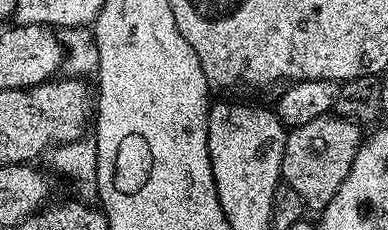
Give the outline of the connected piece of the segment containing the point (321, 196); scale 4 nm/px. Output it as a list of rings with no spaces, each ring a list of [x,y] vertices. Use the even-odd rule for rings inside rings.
[[[333,114],[314,118],[312,122],[307,122],[307,126],[294,128],[286,135],[281,179],[291,186],[291,190],[298,192],[310,213],[320,214],[327,202],[335,198],[339,186],[343,186],[351,170],[351,162],[355,162],[362,139],[362,125]]]

